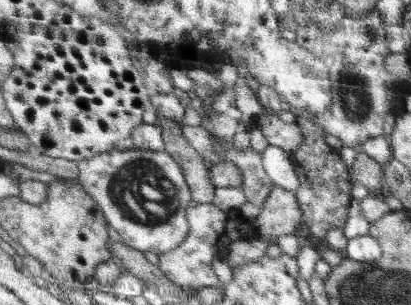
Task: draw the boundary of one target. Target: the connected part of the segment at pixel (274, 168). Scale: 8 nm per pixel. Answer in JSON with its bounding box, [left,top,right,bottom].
[262,143,302,193]

